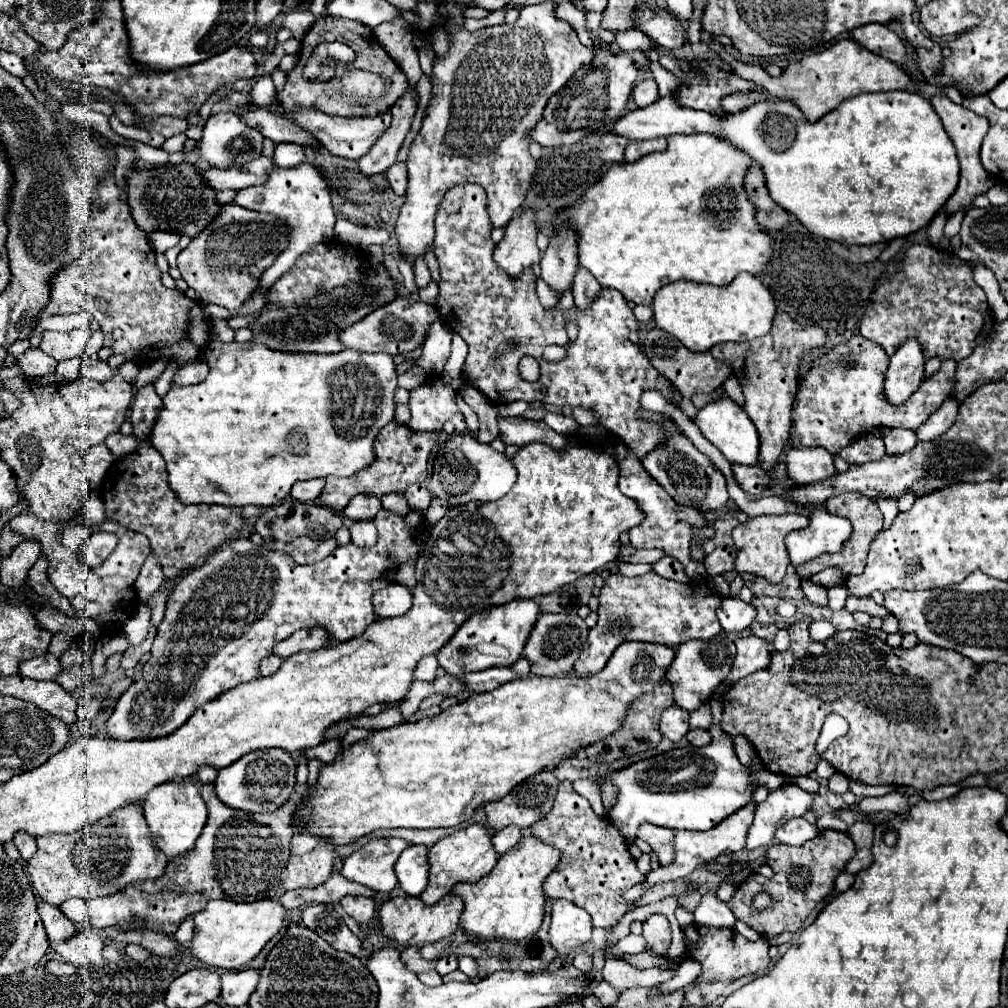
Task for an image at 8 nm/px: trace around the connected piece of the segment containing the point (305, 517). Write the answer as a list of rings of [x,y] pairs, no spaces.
[[[284,500],[282,504],[268,508],[262,514],[262,518],[258,518],[258,522],[256,522],[256,532],[262,536],[262,540],[266,542],[266,538],[268,538],[268,546],[272,550],[286,552],[298,564],[314,564],[314,562],[324,560],[326,556],[330,556],[338,546],[338,542],[334,538],[338,528],[342,528],[340,514],[332,512],[330,508],[326,510],[320,504],[298,502],[298,500]]]

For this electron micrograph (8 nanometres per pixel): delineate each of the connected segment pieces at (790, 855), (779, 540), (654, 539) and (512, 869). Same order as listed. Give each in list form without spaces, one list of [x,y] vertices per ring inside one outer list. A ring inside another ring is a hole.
[[[822,830],[818,832],[816,838],[808,840],[802,846],[788,846],[788,844],[770,846],[764,856],[766,856],[766,864],[774,870],[774,876],[766,878],[754,872],[748,880],[744,880],[736,888],[736,894],[728,902],[728,908],[734,912],[736,920],[748,924],[762,938],[770,938],[782,932],[798,932],[802,928],[804,918],[814,910],[814,906],[822,898],[826,898],[832,892],[834,878],[844,870],[846,860],[854,856],[854,844],[846,832]],[[760,890],[766,890],[774,898],[774,904],[768,910],[756,912],[752,908],[752,896],[756,896]]]
[[[782,514],[782,516],[756,516],[750,518],[746,524],[740,524],[734,528],[732,538],[736,544],[736,560],[734,568],[738,572],[748,572],[754,576],[762,576],[770,582],[780,582],[786,574],[786,568],[790,566],[790,556],[786,552],[784,538],[788,532],[796,528],[806,528],[810,524],[810,518],[798,516],[798,514]]]
[[[632,452],[620,462],[620,490],[626,496],[634,498],[638,502],[638,506],[644,510],[644,514],[646,514],[644,522],[628,532],[630,534],[630,544],[634,548],[662,548],[668,556],[674,556],[676,560],[680,560],[684,564],[684,570],[686,570],[686,574],[688,574],[690,580],[694,580],[698,576],[706,576],[704,564],[702,562],[694,562],[690,558],[690,554],[688,554],[692,536],[696,536],[698,544],[702,544],[704,538],[710,538],[714,534],[712,524],[704,520],[702,512],[698,512],[694,508],[682,508],[682,506],[678,506],[666,494],[666,490],[644,470],[642,462],[638,462],[638,458]]]
[[[524,836],[520,842],[504,852],[490,874],[478,882],[460,882],[452,888],[456,896],[464,900],[464,910],[460,916],[460,930],[474,936],[474,940],[508,938],[522,940],[538,932],[544,916],[544,878],[556,868],[560,852],[534,836]]]

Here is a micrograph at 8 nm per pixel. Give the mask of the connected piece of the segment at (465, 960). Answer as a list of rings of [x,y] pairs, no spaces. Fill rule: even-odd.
[[[468,956],[458,958],[458,970],[462,970],[470,980],[476,978],[476,962],[472,958],[468,958]]]

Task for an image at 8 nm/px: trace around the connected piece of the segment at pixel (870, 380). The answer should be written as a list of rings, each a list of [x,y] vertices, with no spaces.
[[[860,334],[852,336],[846,344],[832,348],[826,356],[818,358],[814,368],[806,372],[796,396],[792,412],[792,446],[824,446],[832,454],[838,454],[854,438],[860,438],[862,434],[872,432],[874,428],[916,430],[928,420],[928,416],[932,416],[942,406],[942,402],[956,386],[956,360],[942,360],[942,366],[936,374],[922,380],[920,388],[904,404],[894,406],[886,400],[884,392],[888,360],[890,356],[880,344],[870,344],[870,340],[862,338]]]

